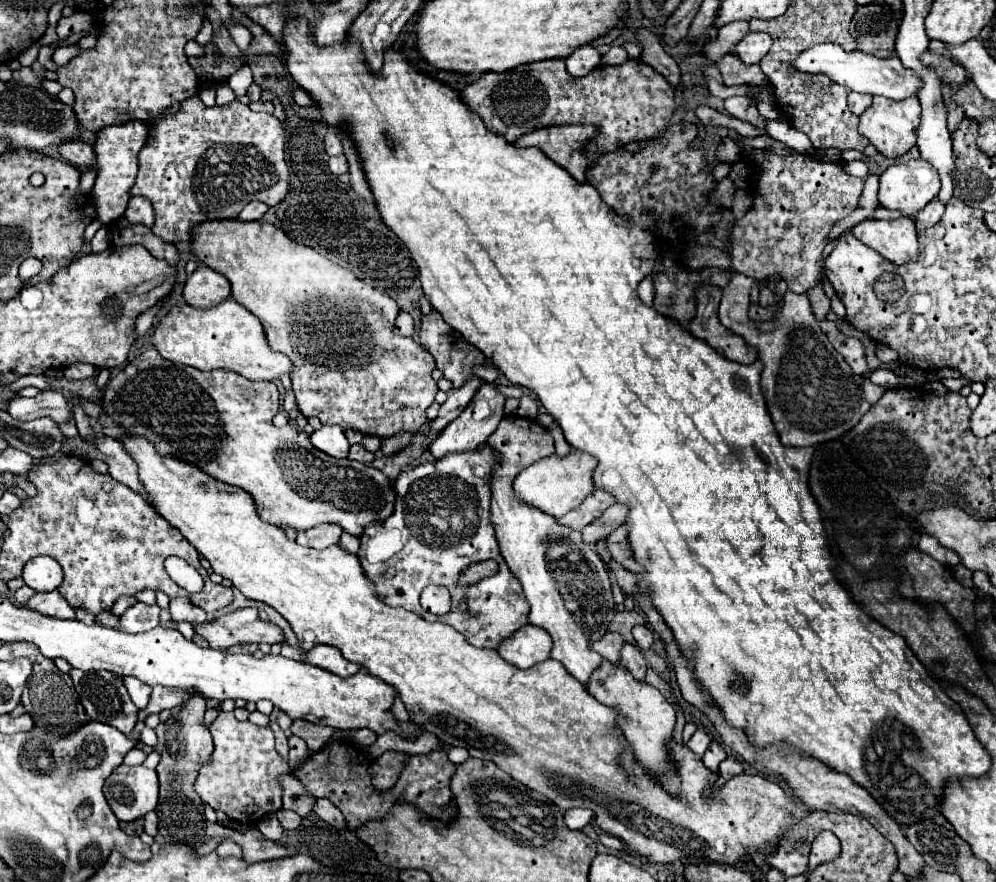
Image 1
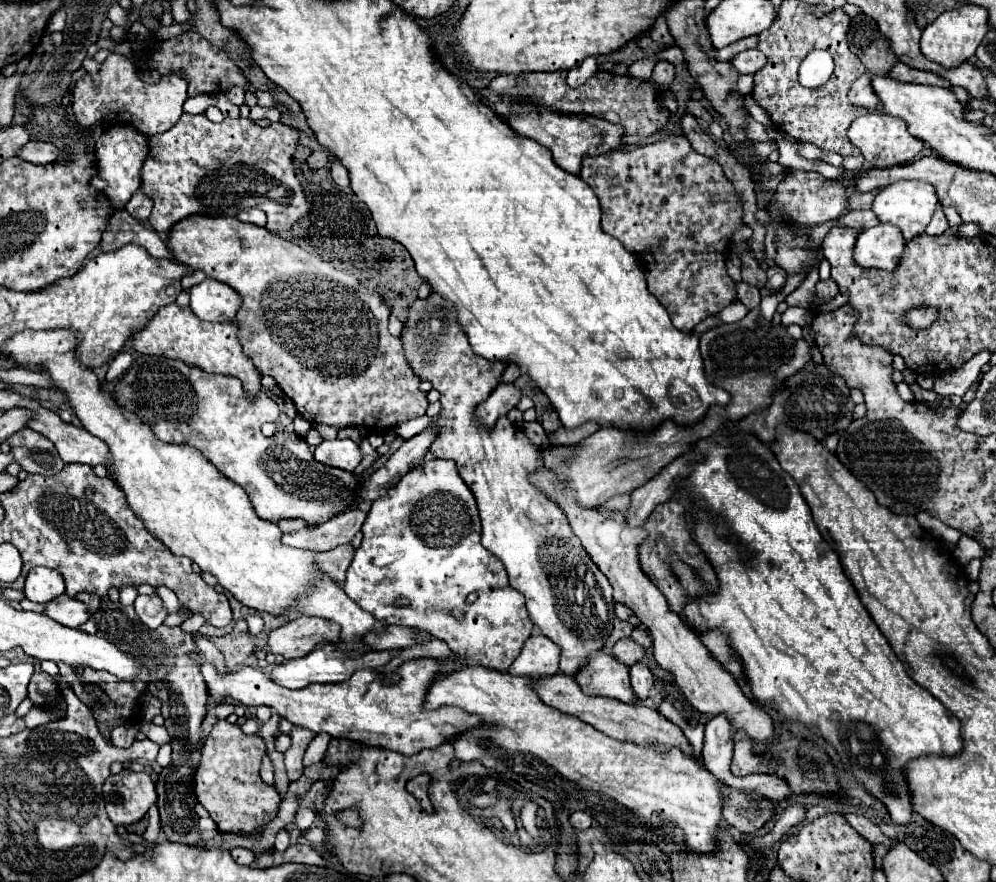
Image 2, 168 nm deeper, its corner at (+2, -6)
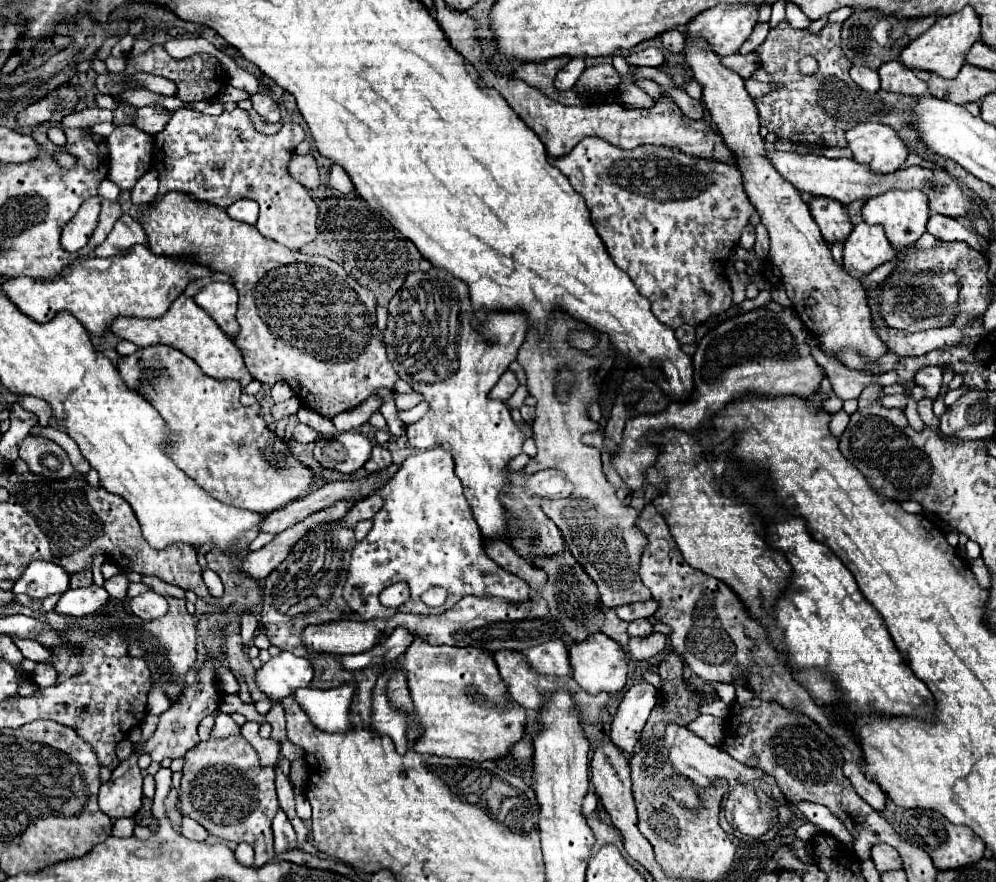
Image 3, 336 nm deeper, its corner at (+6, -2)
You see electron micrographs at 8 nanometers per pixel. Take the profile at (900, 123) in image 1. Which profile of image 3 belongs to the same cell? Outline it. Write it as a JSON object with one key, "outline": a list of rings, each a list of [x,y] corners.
{"outline":[[[858,123],[858,127],[852,127],[846,131],[846,141],[854,153],[854,161],[870,165],[874,173],[892,173],[900,169],[908,157],[908,147],[900,139],[900,135],[892,127],[882,123]]]}

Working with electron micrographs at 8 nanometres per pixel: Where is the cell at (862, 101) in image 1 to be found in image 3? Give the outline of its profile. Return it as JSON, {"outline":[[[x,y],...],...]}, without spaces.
{"outline":[[[854,65],[854,67],[850,69],[850,77],[852,77],[852,81],[854,81],[860,89],[864,89],[864,91],[868,91],[868,93],[878,93],[878,91],[880,91],[878,71],[874,71],[874,69],[870,69],[870,67],[858,67],[858,65]]]}

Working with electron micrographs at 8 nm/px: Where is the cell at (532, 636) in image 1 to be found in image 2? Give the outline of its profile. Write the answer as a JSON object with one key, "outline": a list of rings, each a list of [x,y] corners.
{"outline":[[[544,635],[530,637],[516,661],[510,665],[510,675],[520,677],[546,677],[558,673],[558,659],[560,659],[560,647],[556,643],[550,643]]]}

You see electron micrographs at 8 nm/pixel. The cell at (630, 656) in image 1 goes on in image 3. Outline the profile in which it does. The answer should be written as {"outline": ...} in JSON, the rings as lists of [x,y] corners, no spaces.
{"outline":[[[646,681],[634,683],[624,693],[618,713],[612,719],[612,743],[616,747],[626,747],[626,751],[632,751],[654,705],[656,689]]]}

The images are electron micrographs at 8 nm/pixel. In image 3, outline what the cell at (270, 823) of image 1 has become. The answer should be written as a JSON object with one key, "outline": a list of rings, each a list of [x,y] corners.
{"outline":[[[278,809],[276,817],[272,821],[272,831],[274,831],[274,849],[276,849],[276,853],[286,851],[290,847],[296,847],[296,833],[294,833],[288,817],[280,809]]]}

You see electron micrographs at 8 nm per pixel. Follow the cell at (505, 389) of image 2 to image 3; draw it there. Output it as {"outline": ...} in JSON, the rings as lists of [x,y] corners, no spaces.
{"outline":[[[506,371],[500,377],[500,381],[494,385],[494,389],[488,393],[488,397],[490,399],[498,399],[498,401],[508,401],[514,395],[516,387],[518,387],[518,381],[516,381],[514,373],[512,371]]]}

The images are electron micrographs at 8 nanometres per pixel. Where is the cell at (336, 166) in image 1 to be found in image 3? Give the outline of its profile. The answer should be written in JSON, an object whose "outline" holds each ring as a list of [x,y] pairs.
{"outline":[[[332,165],[332,169],[330,169],[330,185],[334,189],[338,189],[340,193],[344,193],[344,195],[354,191],[354,185],[352,185],[350,177],[346,175],[346,171],[340,165]]]}

